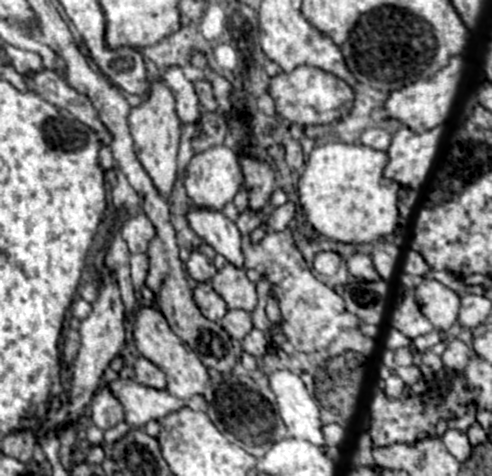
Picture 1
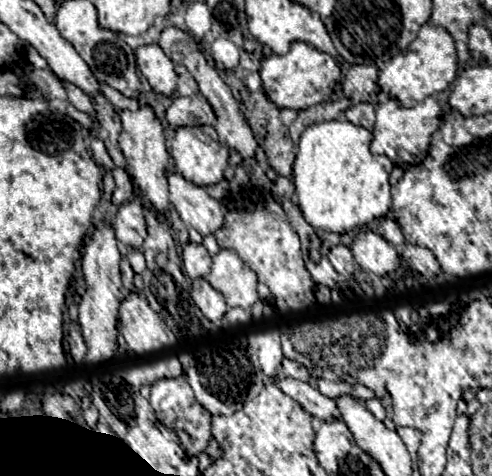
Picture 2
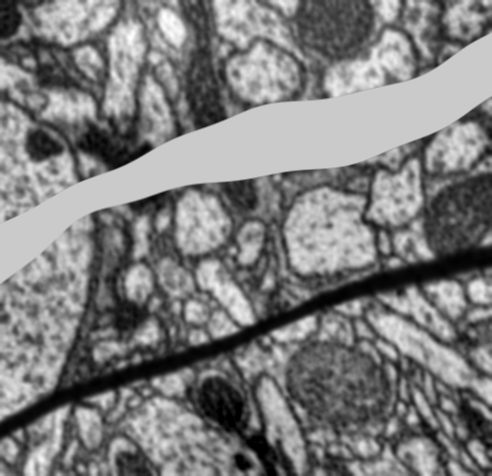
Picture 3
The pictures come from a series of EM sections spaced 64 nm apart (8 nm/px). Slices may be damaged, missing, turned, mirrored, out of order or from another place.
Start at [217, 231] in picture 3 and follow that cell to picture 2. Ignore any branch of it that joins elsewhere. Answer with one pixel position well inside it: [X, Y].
[201, 157]

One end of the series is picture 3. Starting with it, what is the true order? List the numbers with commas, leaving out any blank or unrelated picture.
3, 1, 2

